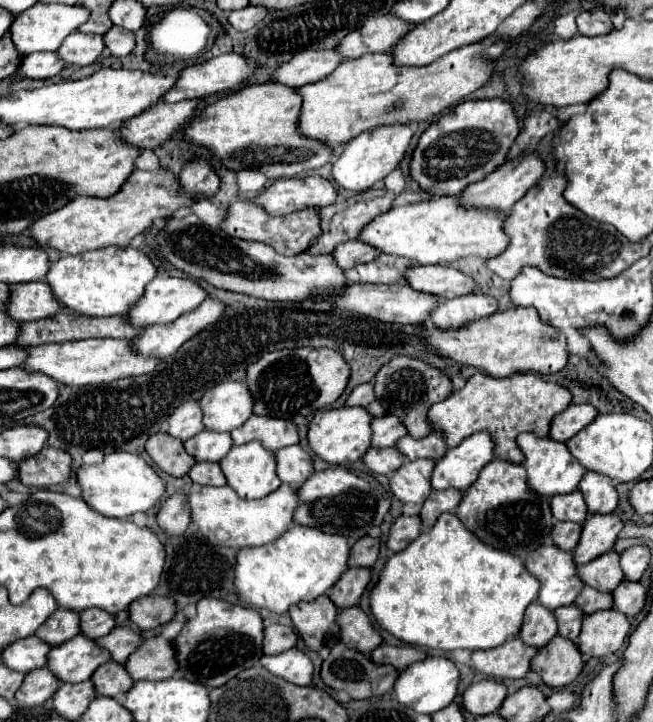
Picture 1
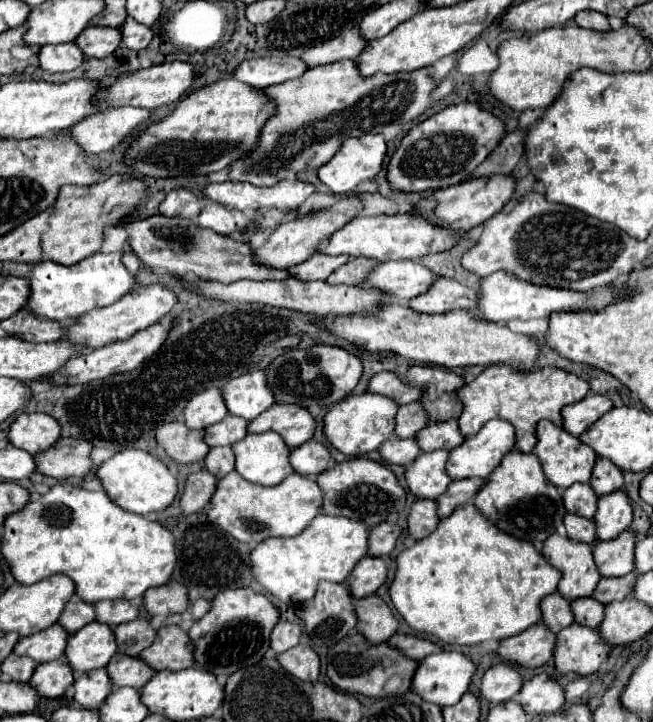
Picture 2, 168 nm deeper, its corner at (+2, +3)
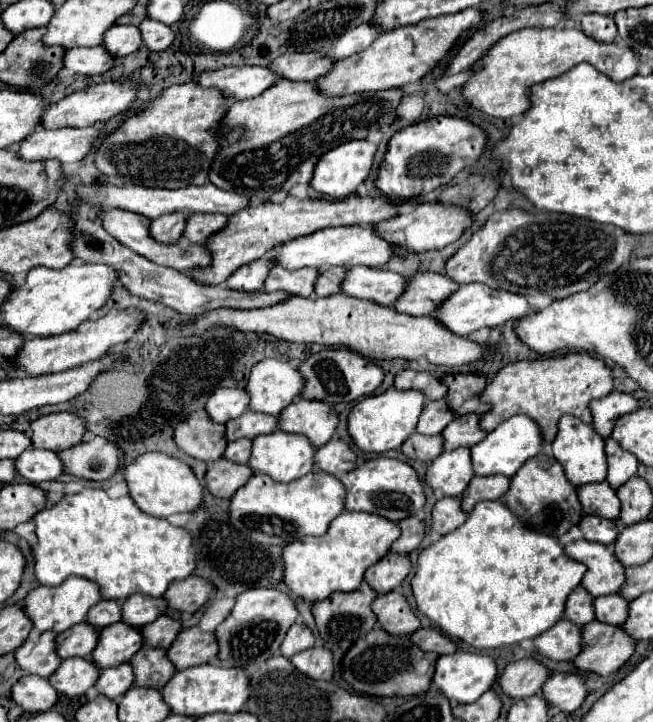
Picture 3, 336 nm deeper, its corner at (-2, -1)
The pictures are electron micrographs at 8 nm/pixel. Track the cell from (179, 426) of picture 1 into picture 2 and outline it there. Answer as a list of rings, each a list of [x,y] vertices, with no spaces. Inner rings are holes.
[[[208,388],[200,394],[196,394],[188,406],[184,408],[184,424],[188,428],[194,428],[194,430],[204,430],[216,422],[220,422],[224,416],[228,414],[224,402],[222,402],[222,396],[220,396],[220,390],[218,388]]]

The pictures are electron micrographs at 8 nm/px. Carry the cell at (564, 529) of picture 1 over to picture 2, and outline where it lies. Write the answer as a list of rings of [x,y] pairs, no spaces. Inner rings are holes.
[[[566,514],[564,526],[566,526],[568,538],[572,538],[572,540],[578,540],[578,542],[584,542],[584,544],[590,544],[590,542],[596,540],[594,522],[588,520],[588,518],[582,518],[582,516],[576,516],[576,514]]]

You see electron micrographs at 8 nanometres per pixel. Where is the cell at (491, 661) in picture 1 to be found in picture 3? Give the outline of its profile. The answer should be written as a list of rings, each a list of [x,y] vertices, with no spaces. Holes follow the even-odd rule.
[[[562,618],[558,624],[554,624],[548,632],[540,634],[534,640],[540,654],[562,662],[562,660],[574,660],[582,650],[582,628],[572,624],[572,620]]]

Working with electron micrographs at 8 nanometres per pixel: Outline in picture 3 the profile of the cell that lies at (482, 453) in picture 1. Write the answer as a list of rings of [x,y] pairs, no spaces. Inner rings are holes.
[[[516,414],[512,418],[508,418],[506,422],[502,422],[498,428],[494,428],[482,442],[478,442],[476,446],[472,446],[472,464],[474,464],[474,472],[478,476],[490,476],[490,474],[504,474],[504,476],[514,476],[520,466],[524,466],[524,462],[536,454],[540,454],[544,448],[544,438],[542,438],[542,430],[540,426],[524,416],[524,414]]]

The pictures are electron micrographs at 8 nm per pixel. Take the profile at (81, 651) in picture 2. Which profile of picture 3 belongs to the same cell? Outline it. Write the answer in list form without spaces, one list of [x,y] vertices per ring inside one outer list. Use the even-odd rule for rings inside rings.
[[[116,622],[100,630],[100,640],[96,650],[92,652],[92,660],[100,668],[118,666],[122,662],[128,662],[142,646],[144,636],[140,634],[140,628]]]

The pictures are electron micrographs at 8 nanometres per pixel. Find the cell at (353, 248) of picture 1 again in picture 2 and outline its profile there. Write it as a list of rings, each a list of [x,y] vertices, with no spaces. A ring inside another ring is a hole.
[[[312,254],[308,260],[304,260],[298,266],[290,268],[290,274],[300,280],[326,280],[336,268],[344,266],[350,258],[340,256],[328,256],[328,254]]]

